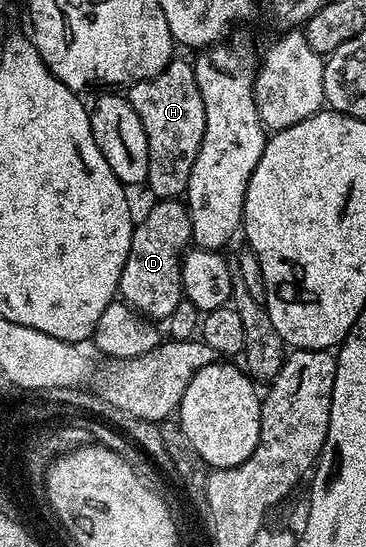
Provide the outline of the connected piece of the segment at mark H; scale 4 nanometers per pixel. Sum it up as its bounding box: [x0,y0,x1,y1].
[128,58,204,198]

